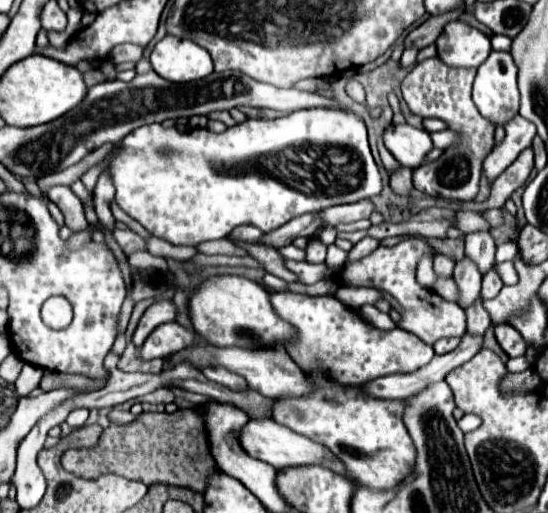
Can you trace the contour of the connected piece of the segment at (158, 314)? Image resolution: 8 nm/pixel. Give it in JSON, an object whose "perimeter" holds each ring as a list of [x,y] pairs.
{"perimeter":[[[166,299],[156,301],[156,303],[150,305],[150,307],[144,311],[144,315],[142,315],[142,319],[140,319],[138,327],[136,327],[136,333],[134,333],[134,337],[132,337],[134,345],[140,347],[140,345],[146,341],[146,337],[148,337],[158,325],[176,321],[176,317],[178,317],[178,311],[176,311],[174,301],[166,301]]]}

